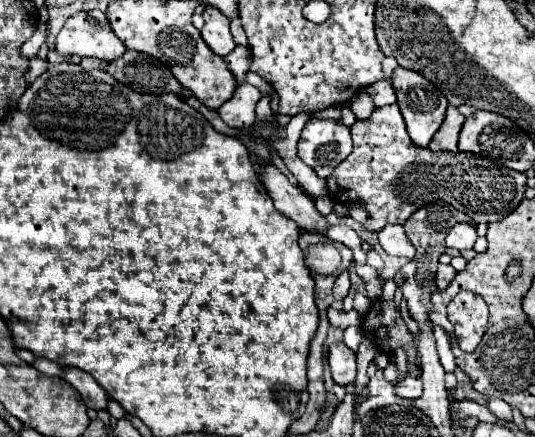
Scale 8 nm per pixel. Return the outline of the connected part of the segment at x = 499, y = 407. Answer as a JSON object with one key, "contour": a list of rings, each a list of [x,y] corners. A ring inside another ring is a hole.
{"contour":[[[487,398],[487,406],[489,406],[489,410],[497,416],[497,418],[501,418],[501,420],[513,420],[511,418],[511,406],[507,406],[507,402],[503,402],[503,400],[499,400],[499,398]]]}

